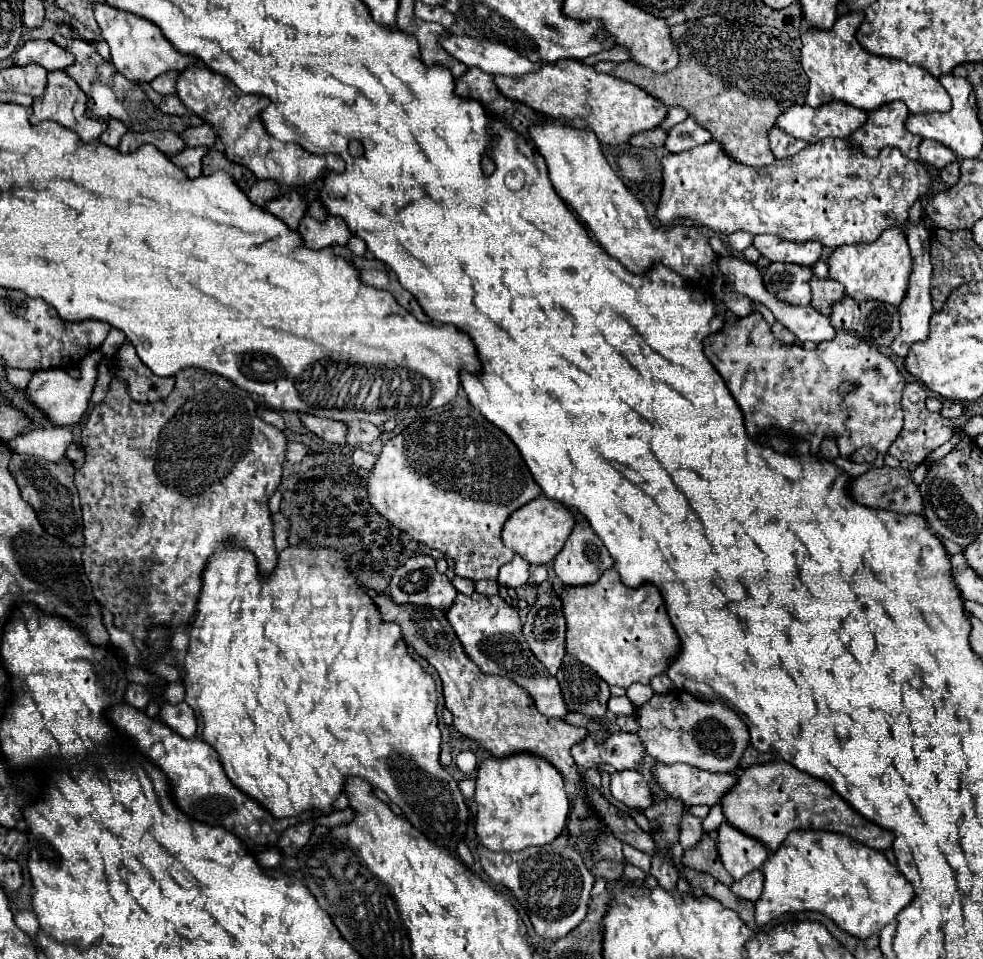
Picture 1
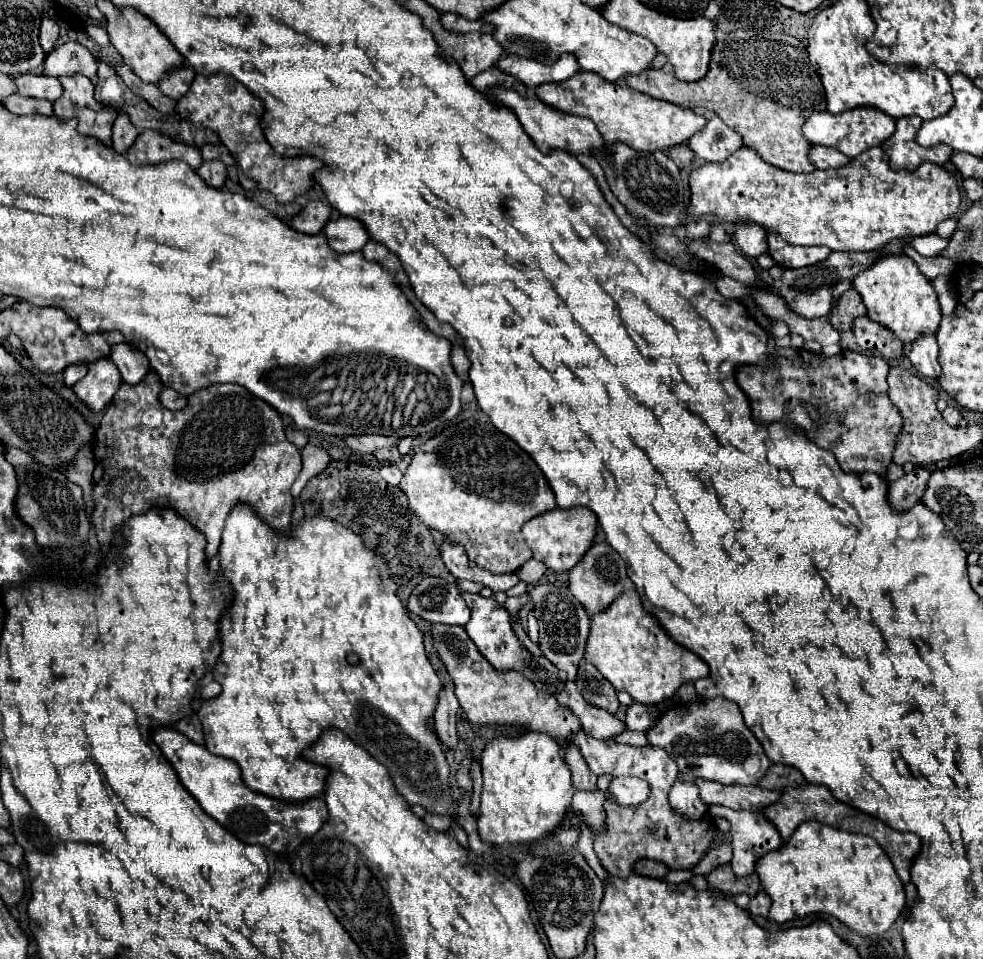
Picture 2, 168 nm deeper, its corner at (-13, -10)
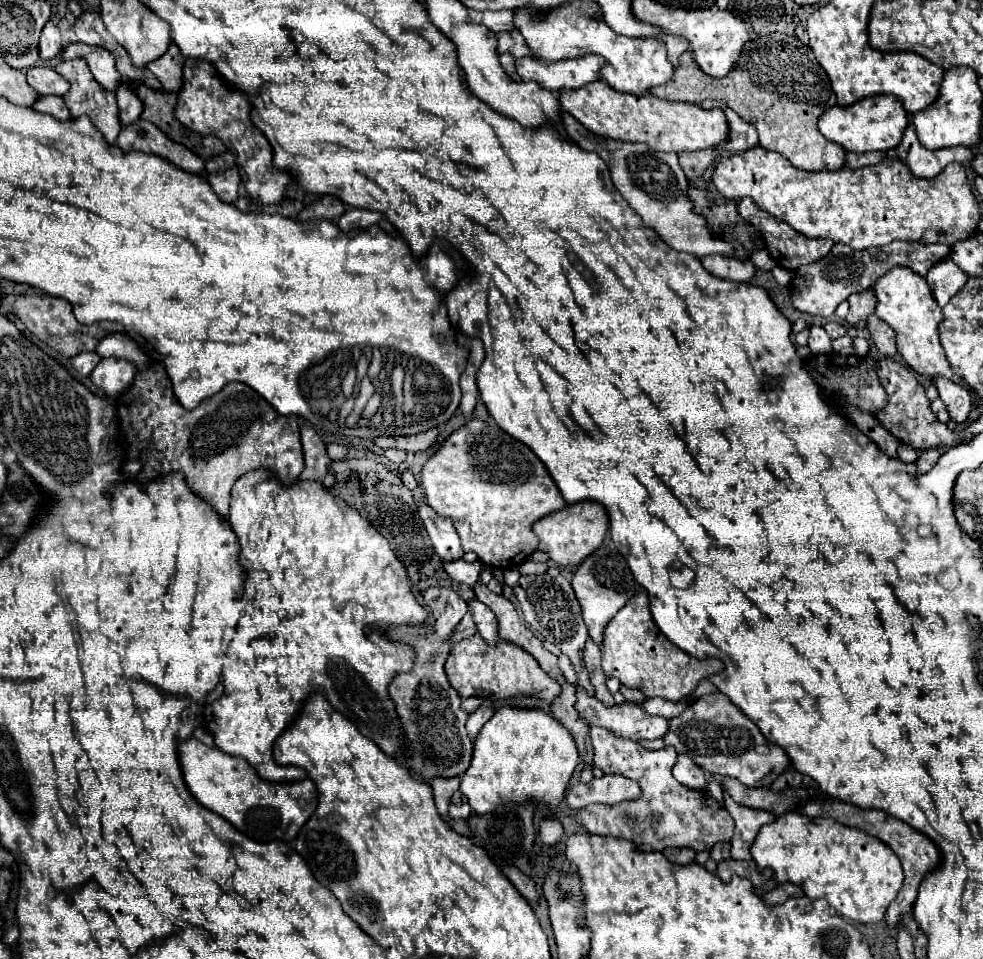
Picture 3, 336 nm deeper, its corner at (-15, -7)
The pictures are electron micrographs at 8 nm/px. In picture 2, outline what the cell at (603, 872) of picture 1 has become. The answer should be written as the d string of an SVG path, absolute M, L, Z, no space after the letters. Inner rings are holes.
M640 860L640 862L636 864L636 868L634 868L634 872L644 874L644 876L650 876L650 878L664 878L668 870L670 870L670 868L668 868L666 864L654 862L654 860Z

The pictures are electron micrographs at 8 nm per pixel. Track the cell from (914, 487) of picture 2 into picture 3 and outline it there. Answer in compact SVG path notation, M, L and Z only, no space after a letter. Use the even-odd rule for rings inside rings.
M938 449L922 451L922 455L920 455L918 461L916 461L916 473L918 473L918 475L928 473L928 471L934 467L934 463L938 461L938 457L940 457L940 451L938 451Z

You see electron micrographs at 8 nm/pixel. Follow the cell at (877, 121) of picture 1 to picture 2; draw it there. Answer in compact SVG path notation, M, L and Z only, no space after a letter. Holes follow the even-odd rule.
M906 116L896 120L896 132L884 142L882 150L890 156L890 166L894 170L914 172L924 162L934 162L938 166L950 162L954 150L946 144L938 144L934 148L922 148L916 144L914 136L920 128L922 120L918 116Z

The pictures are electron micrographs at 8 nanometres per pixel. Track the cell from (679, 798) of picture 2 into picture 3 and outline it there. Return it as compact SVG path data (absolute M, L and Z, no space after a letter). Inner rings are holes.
M680 755L678 763L674 767L674 779L680 781L684 787L694 789L694 791L704 791L706 787L706 777L704 771L700 771L700 767L696 767L690 759L686 759L688 755Z

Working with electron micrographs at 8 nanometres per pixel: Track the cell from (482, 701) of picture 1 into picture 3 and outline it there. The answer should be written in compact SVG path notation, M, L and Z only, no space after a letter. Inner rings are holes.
M478 635L462 639L450 649L444 671L448 675L450 685L458 691L460 697L510 699L522 695L522 697L536 697L552 703L560 695L560 685L540 669L540 665L532 655L506 641L496 643L496 647L486 647L486 643L480 641Z

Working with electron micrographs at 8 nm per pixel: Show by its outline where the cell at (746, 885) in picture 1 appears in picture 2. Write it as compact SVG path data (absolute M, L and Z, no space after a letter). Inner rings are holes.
M760 890L748 904L748 910L754 914L754 916L768 916L768 910L770 910L770 898L764 890Z

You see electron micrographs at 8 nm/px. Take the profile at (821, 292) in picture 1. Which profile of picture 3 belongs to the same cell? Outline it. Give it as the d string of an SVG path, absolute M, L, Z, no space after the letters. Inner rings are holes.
M866 289L866 291L854 293L848 297L848 303L850 303L850 311L846 315L846 325L854 329L862 329L866 325L866 317L876 309L874 291Z

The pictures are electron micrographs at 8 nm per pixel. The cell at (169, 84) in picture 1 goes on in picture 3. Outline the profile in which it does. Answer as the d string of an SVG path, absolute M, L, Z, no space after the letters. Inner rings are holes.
M172 43L170 49L156 61L148 63L146 69L150 69L162 83L164 91L168 93L178 93L182 87L182 69L184 69L186 59L180 55L180 49Z

